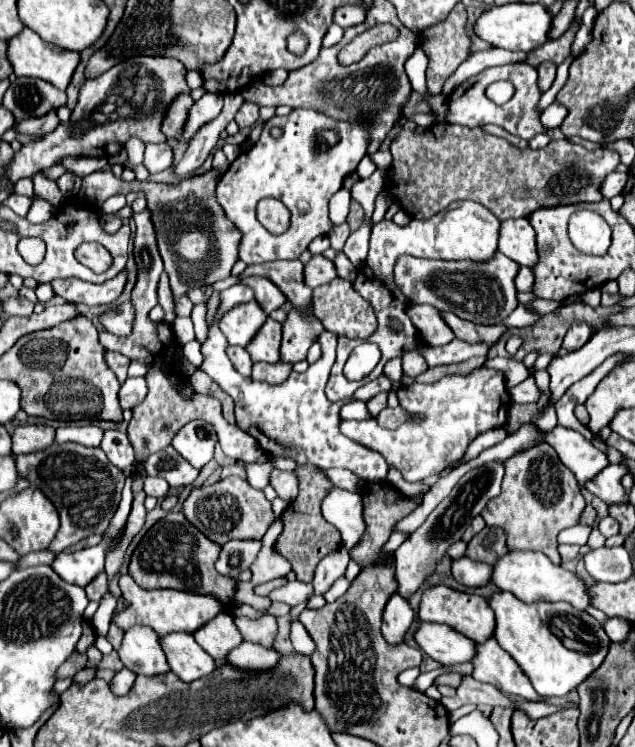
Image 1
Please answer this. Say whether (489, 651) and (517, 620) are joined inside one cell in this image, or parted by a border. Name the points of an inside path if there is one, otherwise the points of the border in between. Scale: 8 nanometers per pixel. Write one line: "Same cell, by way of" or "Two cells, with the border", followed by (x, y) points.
Two cells, with the border (493, 637), (497, 640), (499, 646), (505, 652), (508, 652), (508, 655), (511, 655), (511, 658), (519, 664), (524, 675), (531, 681), (532, 686)

